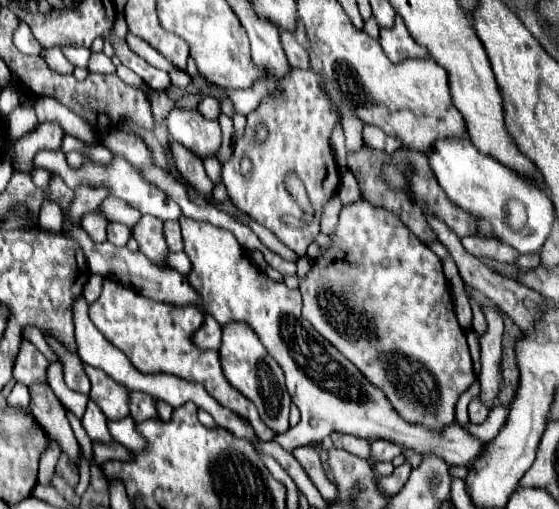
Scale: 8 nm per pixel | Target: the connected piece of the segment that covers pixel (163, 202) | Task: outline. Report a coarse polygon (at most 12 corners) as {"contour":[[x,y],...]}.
{"contour":[[40,150],[34,168],[68,188],[106,188],[140,214],[178,220],[182,210],[138,168],[116,156],[108,166],[70,168],[62,152]]}

